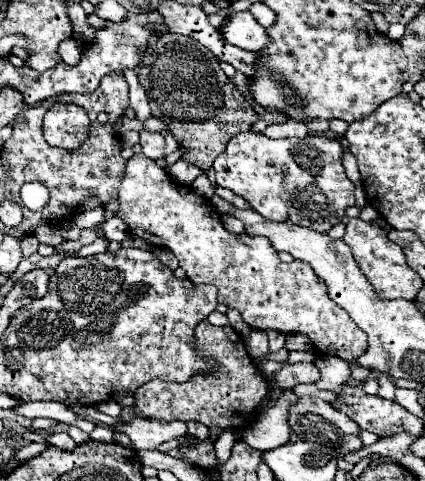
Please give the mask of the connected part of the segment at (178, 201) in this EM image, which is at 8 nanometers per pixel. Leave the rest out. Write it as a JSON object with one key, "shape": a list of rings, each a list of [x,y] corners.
{"shape":[[[134,154],[128,160],[126,174],[118,192],[118,202],[120,206],[118,206],[118,212],[114,212],[114,216],[126,222],[130,234],[140,236],[154,246],[172,250],[180,262],[180,268],[186,270],[188,280],[192,280],[194,284],[214,284],[218,288],[218,302],[226,304],[228,308],[240,310],[244,322],[250,328],[276,330],[282,334],[290,334],[290,332],[304,334],[320,354],[338,356],[344,362],[348,362],[352,370],[352,380],[356,384],[364,384],[368,380],[372,370],[358,366],[358,356],[362,356],[368,347],[367,335],[354,324],[354,320],[344,308],[340,308],[330,300],[326,284],[314,274],[310,264],[304,264],[300,260],[284,264],[278,258],[278,252],[272,248],[272,244],[266,238],[262,236],[250,238],[248,234],[238,236],[228,232],[222,226],[220,216],[212,208],[208,198],[202,198],[196,192],[192,192],[188,186],[172,180],[168,172],[164,172],[160,166],[156,166],[154,160],[146,158],[144,154]]]}

